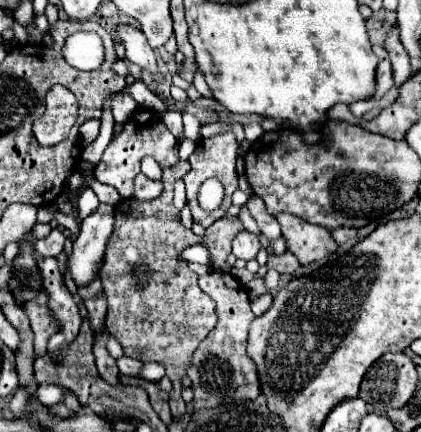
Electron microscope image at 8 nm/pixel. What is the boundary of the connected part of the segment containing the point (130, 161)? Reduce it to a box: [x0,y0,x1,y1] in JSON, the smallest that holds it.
[95,111,179,199]

